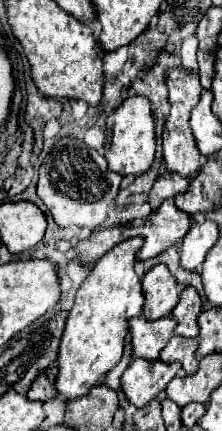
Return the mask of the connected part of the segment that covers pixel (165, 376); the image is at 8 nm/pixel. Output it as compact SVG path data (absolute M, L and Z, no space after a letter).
M133 359L121 379L123 393L135 407L141 409L167 387L167 383L177 375L179 369L179 363L163 363L161 359Z

